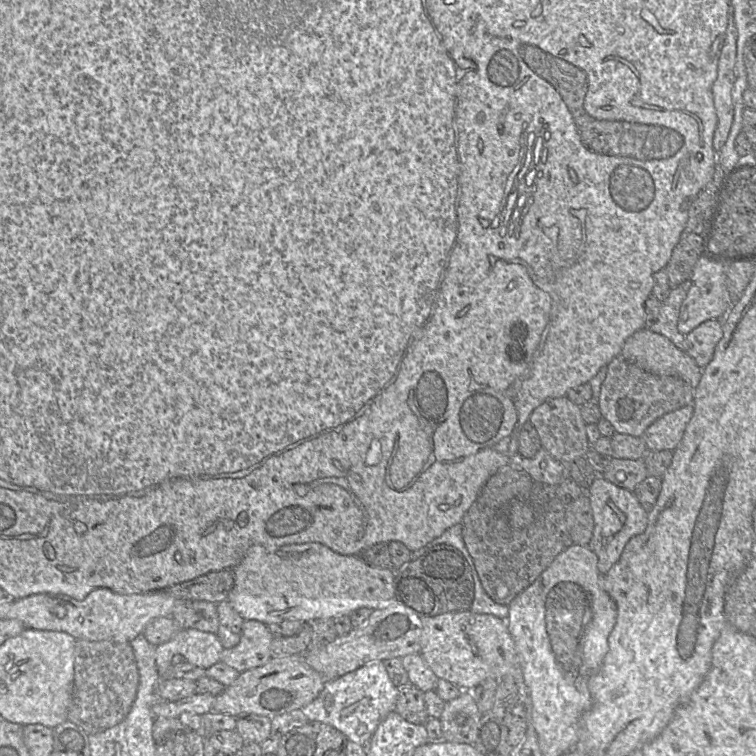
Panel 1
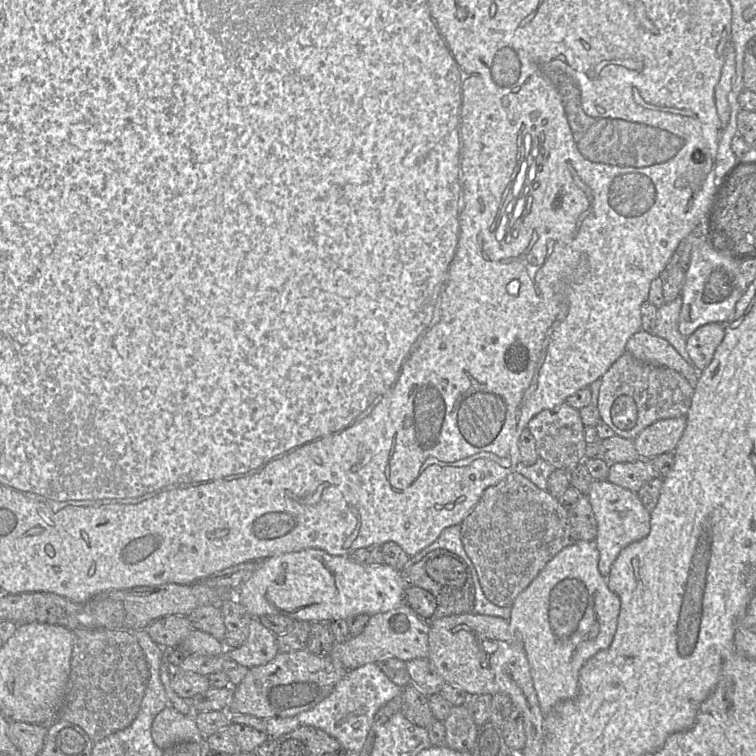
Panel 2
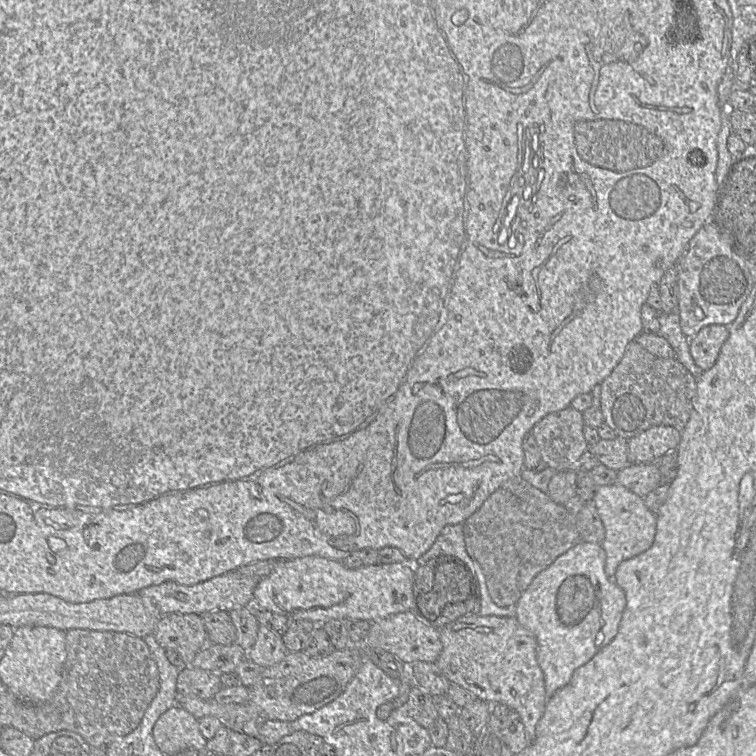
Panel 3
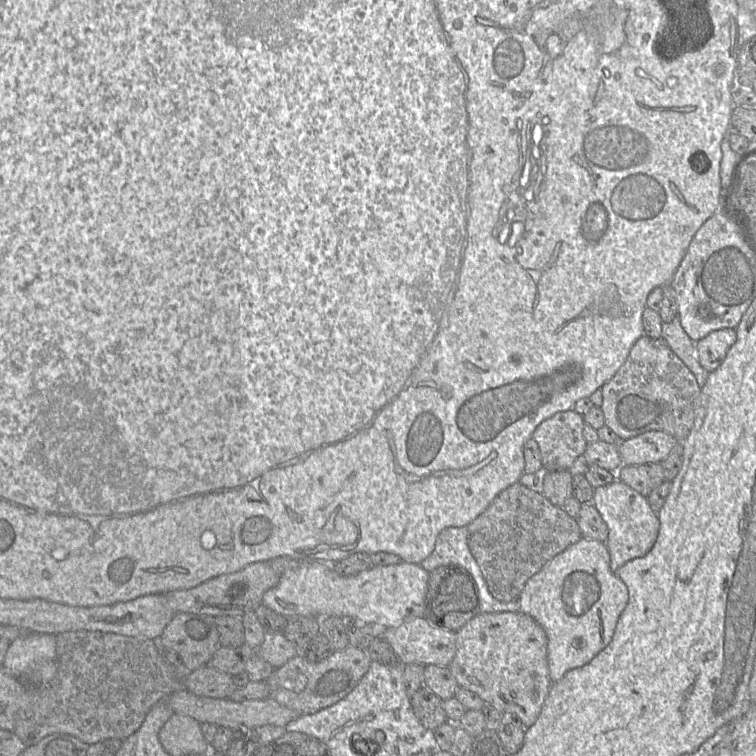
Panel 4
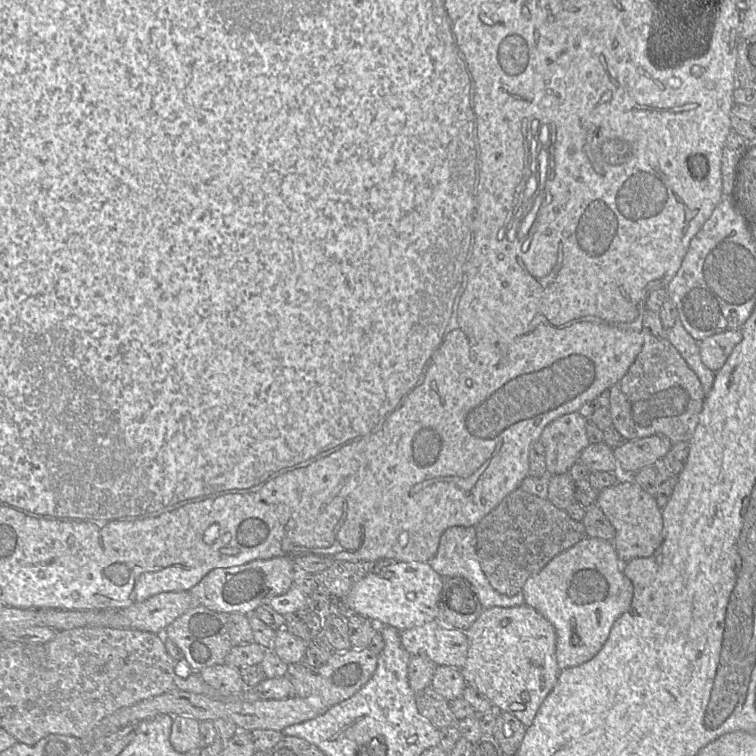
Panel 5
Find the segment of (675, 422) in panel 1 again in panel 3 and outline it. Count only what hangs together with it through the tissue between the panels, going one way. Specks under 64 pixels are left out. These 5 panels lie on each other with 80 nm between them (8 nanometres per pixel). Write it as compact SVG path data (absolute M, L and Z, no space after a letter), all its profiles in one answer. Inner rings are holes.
M667 425L652 426L627 441L631 463L657 463L669 452L676 452L682 431Z

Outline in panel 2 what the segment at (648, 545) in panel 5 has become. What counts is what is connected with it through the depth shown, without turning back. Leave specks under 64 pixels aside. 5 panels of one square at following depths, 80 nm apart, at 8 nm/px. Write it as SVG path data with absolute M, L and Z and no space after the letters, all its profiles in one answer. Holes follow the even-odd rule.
M593 480L587 498L597 522L594 544L599 552L598 569L607 579L611 566L627 545L646 537L650 531L650 512L645 509L635 492L606 480Z

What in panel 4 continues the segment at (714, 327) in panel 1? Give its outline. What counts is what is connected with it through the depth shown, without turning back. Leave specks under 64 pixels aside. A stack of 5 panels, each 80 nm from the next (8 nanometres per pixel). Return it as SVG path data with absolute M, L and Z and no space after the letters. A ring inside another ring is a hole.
M723 328L712 331L696 342L698 360L701 366L709 373L715 371L725 359L736 338L735 329Z

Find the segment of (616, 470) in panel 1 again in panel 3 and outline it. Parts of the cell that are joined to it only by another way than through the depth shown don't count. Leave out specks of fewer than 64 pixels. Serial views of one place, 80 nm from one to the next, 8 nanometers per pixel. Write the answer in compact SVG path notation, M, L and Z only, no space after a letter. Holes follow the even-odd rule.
M631 463L616 472L615 483L643 498L661 482L655 463Z

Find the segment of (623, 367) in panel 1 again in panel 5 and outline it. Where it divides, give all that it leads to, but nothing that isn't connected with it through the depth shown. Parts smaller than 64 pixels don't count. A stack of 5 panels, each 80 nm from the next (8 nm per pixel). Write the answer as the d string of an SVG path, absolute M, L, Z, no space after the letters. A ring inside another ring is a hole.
M645 335L643 347L621 380L610 389L609 412L612 426L624 441L658 435L667 438L672 445L691 440L703 409L705 394L699 378L688 366L676 348L665 338Z

